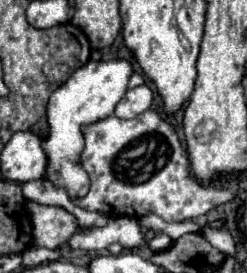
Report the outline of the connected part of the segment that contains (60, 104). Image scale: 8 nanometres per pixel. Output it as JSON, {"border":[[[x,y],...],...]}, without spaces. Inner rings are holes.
{"border":[[[106,60],[106,62],[86,62],[78,68],[52,96],[48,102],[48,136],[44,140],[44,150],[48,154],[48,180],[56,186],[64,186],[70,196],[84,196],[90,188],[88,174],[80,166],[80,152],[84,150],[84,136],[80,132],[82,124],[98,122],[114,114],[116,104],[128,90],[128,80],[132,76],[132,64],[128,60]]]}

